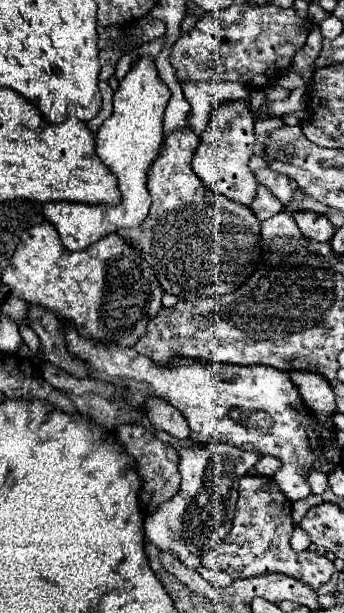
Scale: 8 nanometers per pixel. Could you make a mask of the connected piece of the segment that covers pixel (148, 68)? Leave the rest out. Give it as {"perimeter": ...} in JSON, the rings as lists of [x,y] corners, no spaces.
{"perimeter":[[[140,56],[132,64],[130,72],[118,82],[118,90],[114,92],[114,114],[108,120],[104,120],[104,124],[96,132],[96,154],[114,172],[114,176],[118,180],[118,190],[122,194],[120,204],[80,204],[80,202],[48,202],[48,204],[44,204],[46,220],[56,226],[56,230],[60,232],[62,244],[68,250],[84,250],[110,232],[118,232],[120,228],[136,228],[144,222],[144,218],[148,216],[148,208],[150,208],[150,194],[146,188],[146,180],[148,180],[146,170],[156,160],[156,156],[162,148],[162,140],[164,140],[162,138],[164,136],[164,122],[162,120],[164,120],[164,110],[166,110],[168,100],[170,100],[170,88],[160,80],[154,58]]]}

